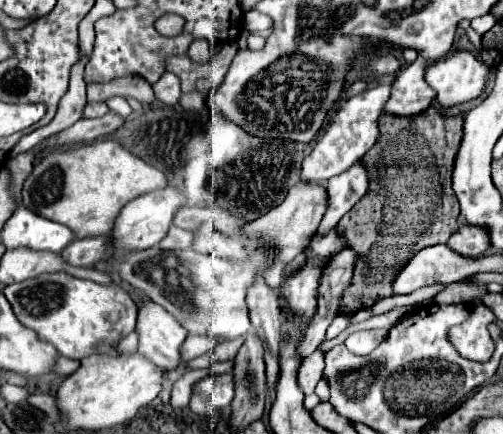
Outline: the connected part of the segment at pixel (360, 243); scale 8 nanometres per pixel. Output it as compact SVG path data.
M430 105L424 113L414 117L394 117L384 113L378 119L380 137L376 145L362 157L368 175L370 187L368 193L340 219L338 229L346 237L348 247L360 255L360 261L354 271L354 283L346 289L342 313L354 313L364 307L372 307L382 291L392 291L392 281L396 273L406 265L406 261L420 249L446 243L450 235L458 229L458 199L452 191L452 171L454 157L458 155L458 145L462 143L462 125L464 115L444 117L436 107Z

